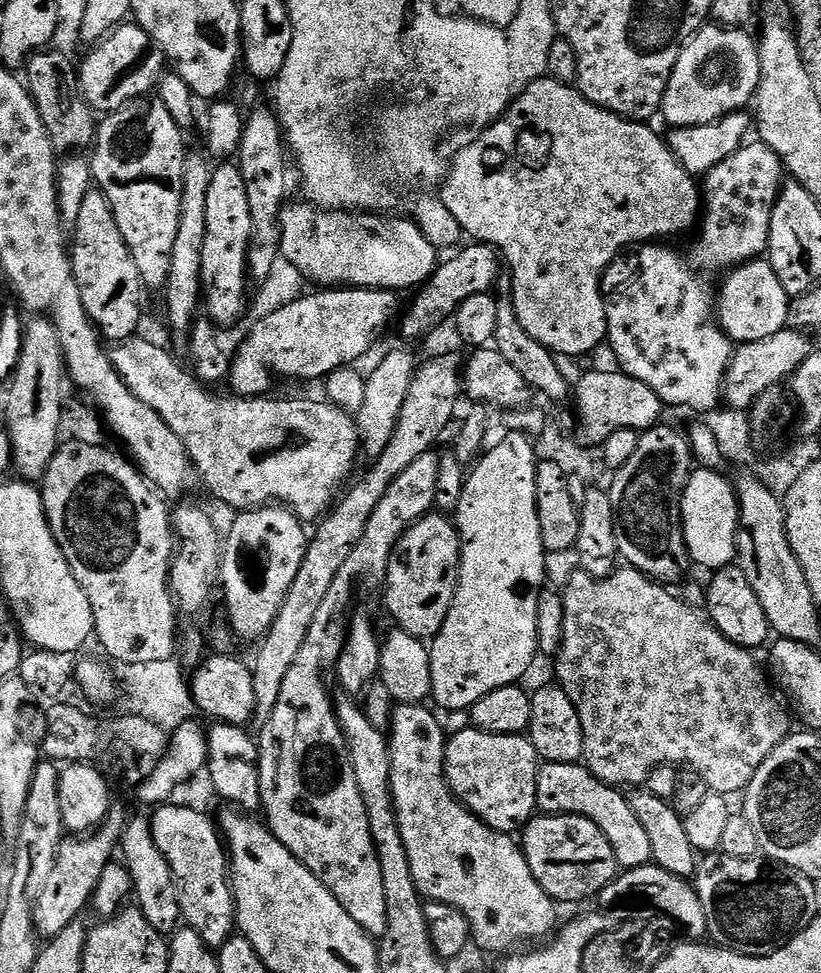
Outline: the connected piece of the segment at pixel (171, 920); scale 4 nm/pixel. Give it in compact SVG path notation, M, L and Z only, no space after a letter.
M136 816L127 825L123 825L118 841L119 851L124 851L122 857L130 878L132 879L132 892L134 893L135 907L139 908L141 914L162 934L171 934L176 931L181 923L180 903L174 886L174 874L170 870L170 862L162 858L162 850L154 842L151 823L140 816Z

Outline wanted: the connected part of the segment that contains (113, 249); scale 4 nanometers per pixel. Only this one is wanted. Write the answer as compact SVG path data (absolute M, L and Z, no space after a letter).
M89 190L86 198L82 198L74 231L76 233L70 236L72 273L82 294L82 306L88 312L88 319L105 341L133 339L140 324L140 275L103 192Z

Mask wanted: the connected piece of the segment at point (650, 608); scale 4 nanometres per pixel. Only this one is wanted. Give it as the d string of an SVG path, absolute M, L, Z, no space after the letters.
M624 566L624 567L621 567L621 568L620 568L620 569L619 569L619 570L617 570L617 571L614 571L614 572L611 572L611 573L610 573L610 574L609 574L609 576L602 576L602 577L598 577L598 576L592 576L592 575L591 575L591 574L589 574L589 572L586 572L586 571L583 571L583 570L581 570L581 571L578 571L578 572L575 572L575 574L574 574L574 575L573 575L573 576L572 576L572 577L571 577L571 578L570 578L570 582L569 582L569 583L568 583L568 584L567 584L567 586L565 586L565 588L564 588L564 589L563 589L563 590L562 590L562 595L563 595L563 598L564 598L564 608L565 608L565 614L564 614L564 617L563 617L563 618L562 618L562 642L561 642L561 643L560 643L560 650L559 650L559 652L557 652L557 653L556 653L556 655L555 655L555 657L554 657L554 663L556 663L556 676L557 676L557 678L556 678L556 677L555 677L555 679L556 679L556 680L557 680L557 681L558 681L558 684L559 684L559 687L561 687L561 688L564 688L564 689L565 689L565 690L566 690L566 694L570 694L570 702L574 702L574 710L578 710L578 722L582 722L582 738L583 738L583 739L584 739L584 758L583 758L583 761L582 761L582 763L583 763L583 765L584 765L584 767L585 767L585 768L588 768L588 769L590 769L590 770L591 770L591 771L592 771L592 773L594 773L594 774L595 774L595 776L596 776L596 777L598 777L598 778L599 778L599 779L600 779L600 780L601 780L601 781L602 781L602 782L606 782L606 783L607 783L607 784L610 784L610 785L613 785L613 786L625 786L625 785L624 785L624 784L628 784L628 785L627 785L627 786L644 786L644 785L647 785L647 782L648 782L648 776L649 776L649 775L650 775L650 774L651 774L651 773L652 773L652 771L654 771L654 770L655 770L655 769L656 769L656 768L657 768L657 767L658 767L658 766L662 766L662 765L663 765L663 764L671 764L671 765L673 765L673 766L683 766L683 767L684 767L684 768L693 768L693 769L694 769L694 771L696 771L696 772L697 772L697 773L698 773L698 774L702 774L702 778L704 778L704 779L705 779L705 780L706 780L706 782L707 782L707 783L708 783L708 787L709 787L709 789L711 789L711 791L712 791L712 792L713 792L713 793L716 793L716 794L729 794L729 793L728 793L728 792L736 792L736 794L740 794L740 793L743 793L743 791L744 791L744 789L745 789L745 788L747 788L747 786L748 786L748 783L750 783L750 782L751 782L751 780L752 780L752 779L753 779L753 778L754 778L754 774L755 774L755 773L756 773L756 771L757 771L757 770L758 770L758 766L762 766L762 762L766 762L766 758L767 758L767 757L768 757L768 755L769 755L769 754L771 754L771 752L773 752L773 750L775 750L775 748L776 748L776 747L778 747L778 746L779 746L779 745L780 745L780 743L782 743L782 741L784 741L784 738L785 738L785 736L787 736L787 735L789 735L789 732L790 732L790 727L789 727L789 728L788 728L788 716L787 716L787 714L786 714L786 713L784 713L784 712L783 712L783 710L782 710L782 709L780 709L780 704L779 704L779 702L778 702L778 701L776 701L776 696L775 696L775 694L774 694L774 693L772 693L772 688L773 688L773 685L772 685L772 684L771 684L771 683L770 683L770 680L769 680L769 677L768 677L768 676L767 676L767 675L766 675L766 672L765 672L765 676L766 676L766 677L764 677L764 672L763 672L763 670L762 670L762 669L760 669L760 664L759 664L759 662L758 662L758 661L756 661L756 660L755 660L755 658L754 658L754 657L752 657L752 656L755 656L755 655L753 655L753 653L752 653L752 652L751 652L751 651L749 651L749 649L747 649L747 648L739 648L739 646L738 646L738 645L736 645L736 644L735 644L735 643L734 643L734 642L730 642L730 641L729 641L729 640L728 640L728 639L726 639L726 638L725 638L725 637L724 637L724 636L723 636L723 634L722 634L722 633L721 633L721 632L719 632L719 630L718 630L718 629L717 629L717 628L715 628L715 627L714 627L714 625L712 625L712 622L711 622L711 620L709 620L709 619L708 619L708 617L707 617L707 615L705 615L705 613L704 613L704 612L703 612L703 611L701 611L701 609L700 609L700 608L699 608L699 610L700 610L700 612L699 612L699 610L698 610L698 609L696 609L696 608L691 608L691 606L690 606L690 605L688 605L688 604L687 604L687 602L686 602L686 601L684 601L684 600L679 600L679 598L678 598L678 597L676 597L676 596L675 596L675 594L674 594L674 593L672 593L672 590L669 590L669 589L668 589L668 588L667 588L667 587L665 587L665 585L663 585L663 584L661 584L661 583L659 583L659 582L657 582L657 581L654 581L654 580L651 580L651 579L650 579L650 577L648 577L648 576L645 576L645 575L644 575L644 573L643 573L643 572L639 572L639 571L638 571L638 569L636 569L636 568L629 568L629 567L627 567L627 566Z

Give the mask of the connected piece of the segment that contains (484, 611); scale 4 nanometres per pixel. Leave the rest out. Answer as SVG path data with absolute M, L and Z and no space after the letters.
M512 434L509 440L487 449L467 473L461 501L454 513L460 536L460 579L442 630L430 641L430 678L433 701L452 712L471 709L490 690L523 681L532 659L538 656L538 600L545 587L545 550L538 538L536 519L536 466L538 459L531 439Z

